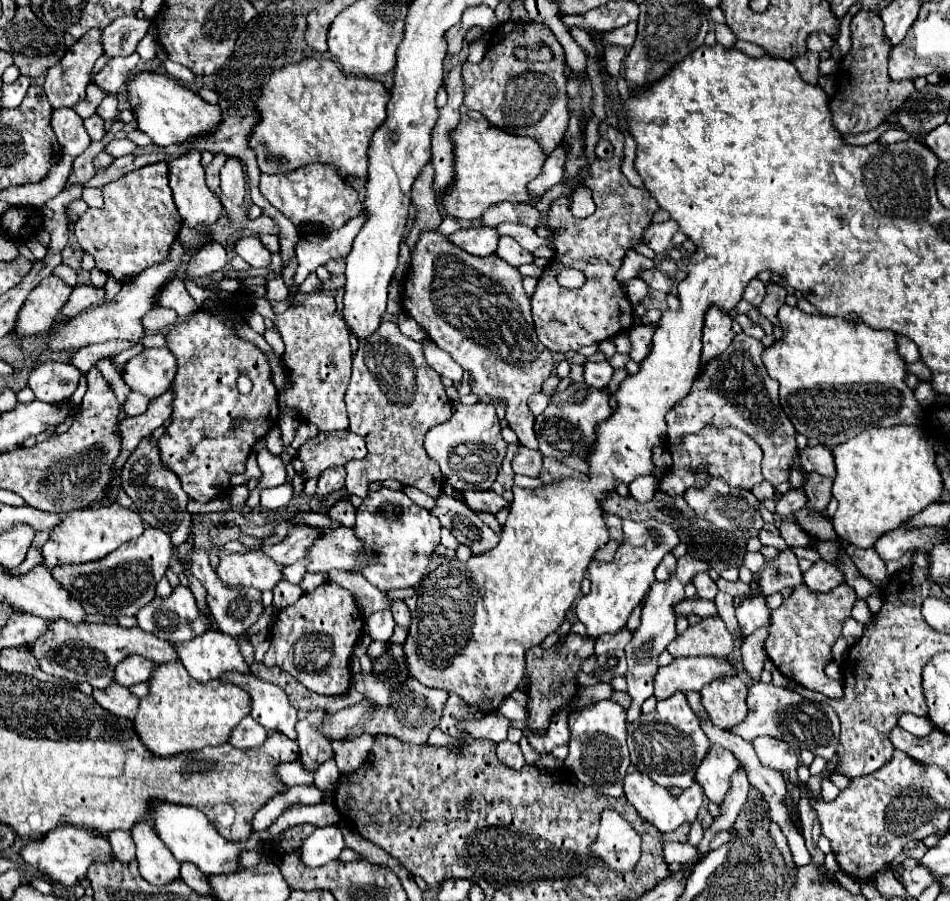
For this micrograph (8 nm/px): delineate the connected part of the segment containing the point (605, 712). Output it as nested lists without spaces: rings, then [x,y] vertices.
[[[612,699],[596,701],[594,705],[582,709],[578,715],[572,713],[568,719],[568,729],[570,743],[564,767],[572,771],[584,785],[594,787],[596,791],[610,797],[622,797],[624,789],[620,789],[620,781],[624,781],[624,773],[630,767],[626,747],[626,709]]]

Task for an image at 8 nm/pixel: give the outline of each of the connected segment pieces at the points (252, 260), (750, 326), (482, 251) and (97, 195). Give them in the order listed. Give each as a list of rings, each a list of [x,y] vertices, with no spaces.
[[[240,237],[236,243],[236,253],[252,267],[270,265],[270,251],[260,243],[258,237]]]
[[[736,315],[734,319],[738,321],[738,325],[742,327],[742,331],[744,331],[746,335],[752,335],[752,337],[756,337],[756,339],[762,339],[762,337],[764,337],[764,331],[762,331],[756,323],[752,323],[746,315]]]
[[[470,227],[470,229],[460,229],[448,237],[450,243],[460,247],[462,251],[476,255],[476,257],[486,257],[496,251],[498,245],[498,231],[488,229],[488,227]]]
[[[84,189],[84,195],[82,199],[90,205],[90,207],[102,207],[104,201],[102,201],[102,189]]]

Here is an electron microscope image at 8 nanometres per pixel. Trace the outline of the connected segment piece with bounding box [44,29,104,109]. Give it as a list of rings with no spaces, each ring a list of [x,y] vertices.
[[[90,29],[84,37],[80,37],[68,49],[68,53],[52,69],[48,69],[46,81],[44,81],[44,91],[46,91],[48,101],[50,101],[50,105],[54,109],[56,107],[72,107],[72,105],[76,105],[76,101],[82,101],[84,99],[86,87],[90,83],[90,71],[92,71],[96,59],[104,53],[102,39],[100,37],[102,37],[102,31],[100,29]]]

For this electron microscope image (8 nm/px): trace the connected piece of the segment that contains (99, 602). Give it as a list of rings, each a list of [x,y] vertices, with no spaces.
[[[148,527],[142,537],[136,541],[128,541],[128,545],[120,545],[120,549],[112,551],[108,557],[92,563],[80,565],[58,565],[50,573],[52,577],[84,607],[86,613],[120,617],[134,615],[156,595],[156,583],[166,573],[166,563],[172,559],[172,543],[168,533]]]

